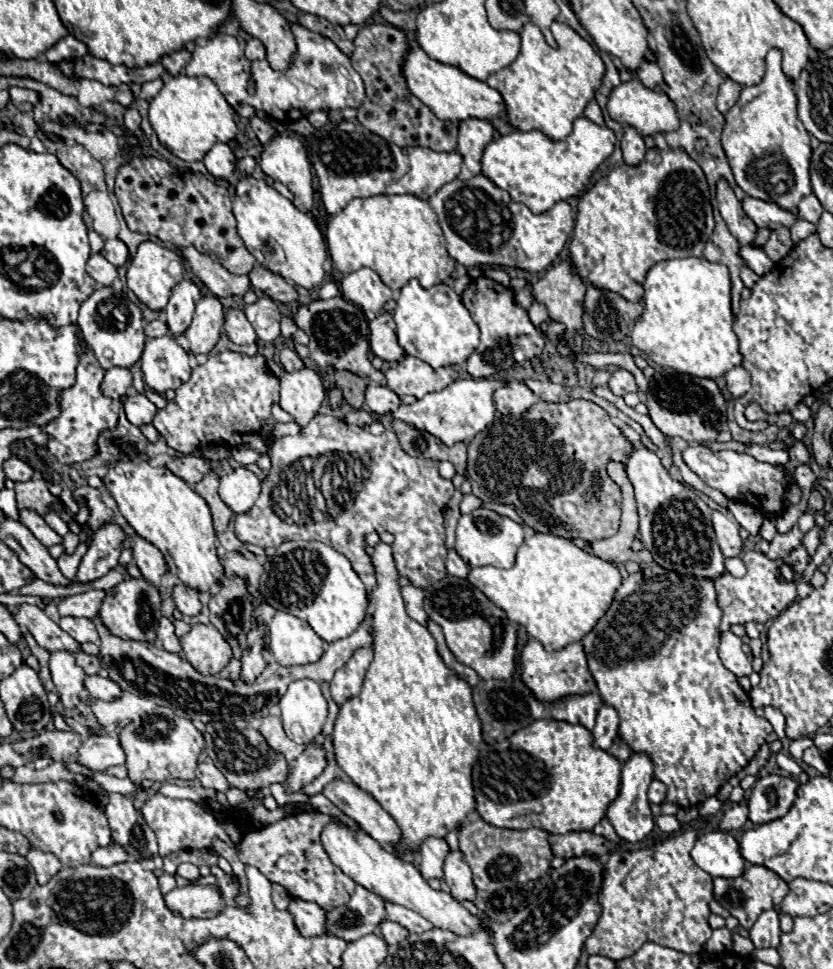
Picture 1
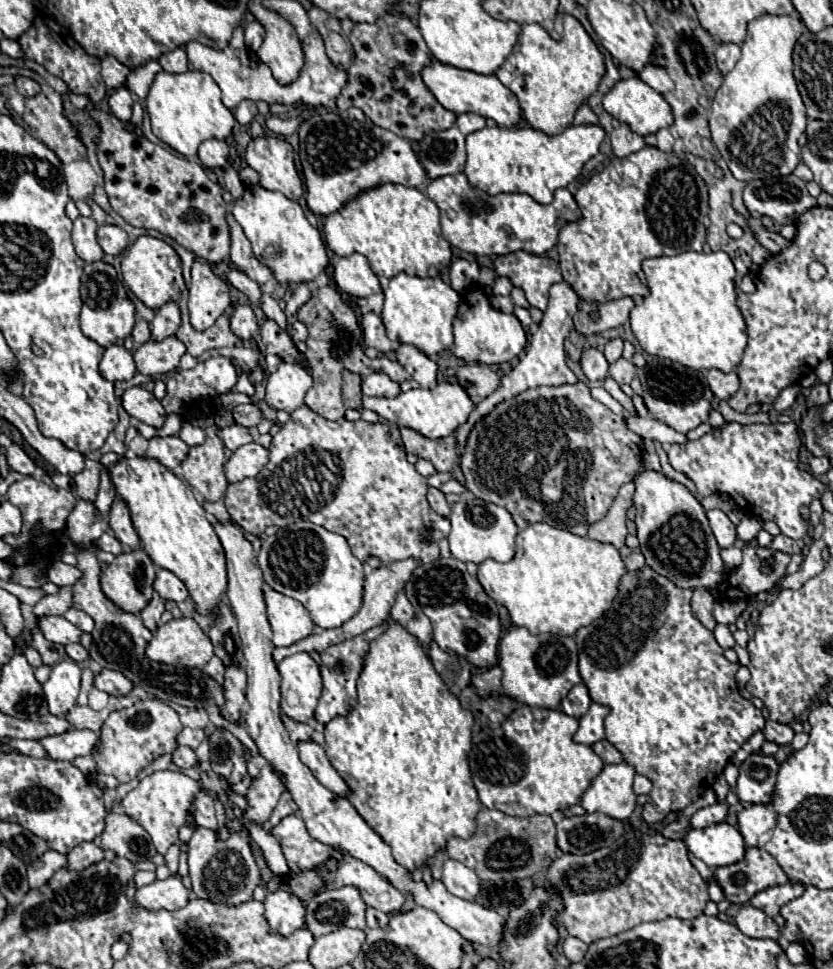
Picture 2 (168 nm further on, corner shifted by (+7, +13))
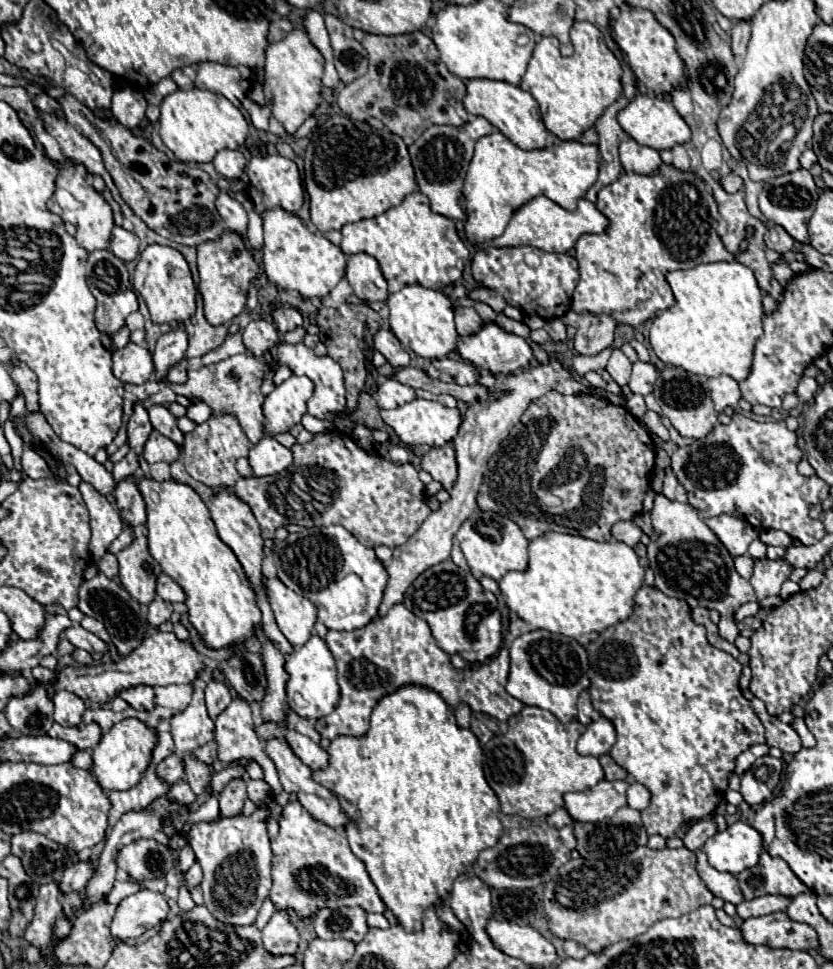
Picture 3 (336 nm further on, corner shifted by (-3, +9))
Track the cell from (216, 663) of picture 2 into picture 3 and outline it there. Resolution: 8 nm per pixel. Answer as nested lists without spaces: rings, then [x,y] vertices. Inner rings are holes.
[[[209,682],[205,688],[205,702],[207,702],[207,712],[211,714],[211,720],[215,720],[229,704],[231,704],[231,694],[225,684],[221,682]]]

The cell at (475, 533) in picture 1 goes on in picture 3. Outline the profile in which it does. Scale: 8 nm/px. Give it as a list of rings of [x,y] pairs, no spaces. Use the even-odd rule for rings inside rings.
[[[475,510],[475,514],[461,524],[455,538],[459,540],[461,552],[465,554],[469,568],[487,578],[493,578],[495,582],[499,582],[511,570],[523,572],[527,568],[529,540],[523,536],[523,532],[519,530],[519,526],[515,522],[511,522],[509,518],[505,518],[501,514]]]

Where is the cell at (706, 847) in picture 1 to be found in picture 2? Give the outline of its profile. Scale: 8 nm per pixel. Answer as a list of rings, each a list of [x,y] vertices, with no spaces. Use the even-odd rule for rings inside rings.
[[[719,822],[707,828],[691,828],[685,836],[685,842],[689,852],[703,860],[709,868],[729,866],[745,856],[745,842],[741,832],[727,822]]]

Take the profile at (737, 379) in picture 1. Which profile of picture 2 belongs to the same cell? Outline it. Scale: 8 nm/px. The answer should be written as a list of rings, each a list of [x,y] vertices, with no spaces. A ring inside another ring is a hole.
[[[711,368],[707,370],[707,382],[713,390],[715,396],[719,396],[721,400],[727,400],[729,396],[733,396],[739,388],[739,378],[737,378],[737,372],[721,372],[717,368]]]

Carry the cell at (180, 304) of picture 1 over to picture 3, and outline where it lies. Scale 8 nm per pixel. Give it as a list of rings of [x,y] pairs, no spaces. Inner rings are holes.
[[[171,330],[163,334],[155,346],[153,360],[155,360],[155,380],[167,380],[167,370],[175,366],[175,362],[183,360],[187,350],[187,334],[185,330]]]

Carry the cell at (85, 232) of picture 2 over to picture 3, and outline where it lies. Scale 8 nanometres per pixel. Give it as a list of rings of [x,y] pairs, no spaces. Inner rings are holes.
[[[59,160],[53,164],[57,166],[59,174],[55,178],[55,194],[49,198],[47,202],[47,208],[53,212],[53,214],[59,214],[59,218],[63,222],[71,222],[75,224],[77,232],[75,232],[75,238],[79,242],[79,246],[83,246],[87,252],[93,252],[93,250],[103,250],[109,246],[109,236],[111,236],[111,230],[113,230],[113,212],[111,212],[111,206],[107,204],[107,200],[103,198],[103,194],[99,194],[91,184],[89,184],[89,174],[85,170],[83,164],[77,164],[73,160]]]

